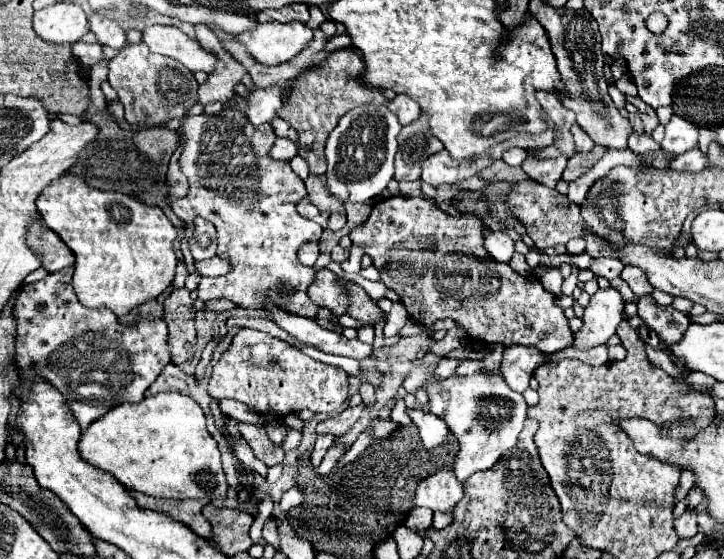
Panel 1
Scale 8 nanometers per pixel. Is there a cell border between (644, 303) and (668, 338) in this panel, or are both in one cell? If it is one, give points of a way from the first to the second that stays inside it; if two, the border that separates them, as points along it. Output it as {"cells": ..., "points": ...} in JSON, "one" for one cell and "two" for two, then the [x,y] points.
{"cells":"one","points":[[654,324]]}

